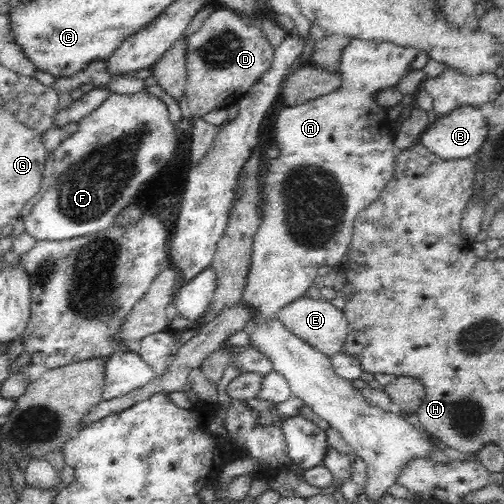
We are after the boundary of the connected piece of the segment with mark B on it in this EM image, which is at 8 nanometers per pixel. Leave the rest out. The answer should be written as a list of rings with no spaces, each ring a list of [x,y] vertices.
[[[464,105],[452,110],[450,114],[438,117],[420,135],[419,142],[434,155],[444,160],[472,158],[482,148],[488,134],[488,121],[477,106]]]

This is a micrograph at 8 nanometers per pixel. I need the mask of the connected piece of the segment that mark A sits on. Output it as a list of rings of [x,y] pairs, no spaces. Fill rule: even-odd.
[[[358,38],[351,40],[346,48],[342,51],[340,57],[339,75],[342,79],[340,88],[336,88],[334,92],[328,92],[320,98],[308,100],[304,104],[292,105],[291,107],[281,106],[279,114],[274,122],[275,139],[277,146],[280,149],[280,154],[275,159],[266,159],[262,172],[262,194],[263,202],[261,204],[261,223],[257,228],[254,236],[254,243],[252,248],[251,264],[249,265],[249,274],[247,277],[247,284],[243,291],[242,301],[245,306],[253,308],[252,324],[256,326],[258,322],[264,320],[274,320],[279,316],[280,308],[290,304],[297,298],[304,297],[308,288],[313,286],[313,281],[319,276],[318,269],[322,266],[330,266],[337,268],[343,258],[348,252],[350,242],[352,242],[352,232],[354,222],[358,212],[364,211],[369,204],[375,202],[379,196],[380,191],[392,180],[395,166],[396,166],[396,151],[394,144],[395,131],[393,130],[392,122],[387,118],[387,109],[380,106],[375,100],[375,94],[382,89],[394,87],[400,82],[400,79],[409,72],[409,66],[415,56],[420,53],[417,48],[404,48],[399,44],[392,44],[391,42],[378,42],[377,40],[360,40]]]

